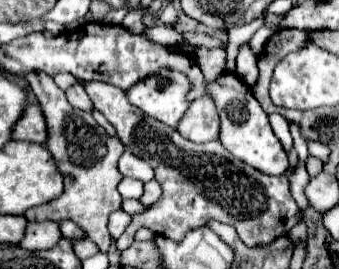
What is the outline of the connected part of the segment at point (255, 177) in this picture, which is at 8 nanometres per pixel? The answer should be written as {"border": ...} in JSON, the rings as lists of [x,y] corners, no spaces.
{"border":[[[89,82],[85,86],[93,106],[113,124],[123,144],[139,158],[147,160],[155,170],[155,178],[163,188],[161,198],[145,212],[135,214],[133,222],[115,242],[119,250],[127,250],[133,244],[135,232],[145,226],[159,236],[171,240],[183,240],[187,230],[205,226],[209,220],[219,220],[235,226],[245,246],[269,244],[279,236],[285,236],[299,222],[299,206],[289,192],[287,176],[269,176],[249,164],[231,156],[221,142],[195,144],[185,140],[175,128],[143,114],[137,106],[131,106],[125,90],[107,82]]]}

